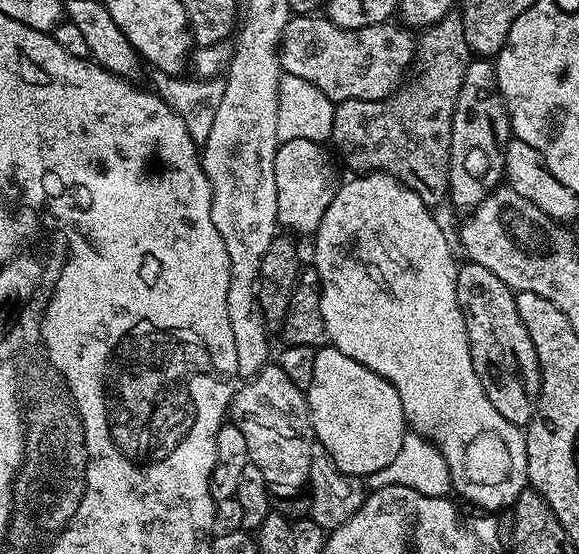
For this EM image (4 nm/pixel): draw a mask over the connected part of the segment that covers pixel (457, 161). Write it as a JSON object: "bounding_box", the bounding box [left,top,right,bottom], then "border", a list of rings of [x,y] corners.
{"bounding_box":[449,60,511,212],"border":[[[471,60],[464,72],[464,80],[456,96],[456,108],[452,112],[449,205],[454,205],[461,212],[475,210],[491,190],[503,185],[506,144],[511,137],[510,117],[498,87],[494,62]]]}

